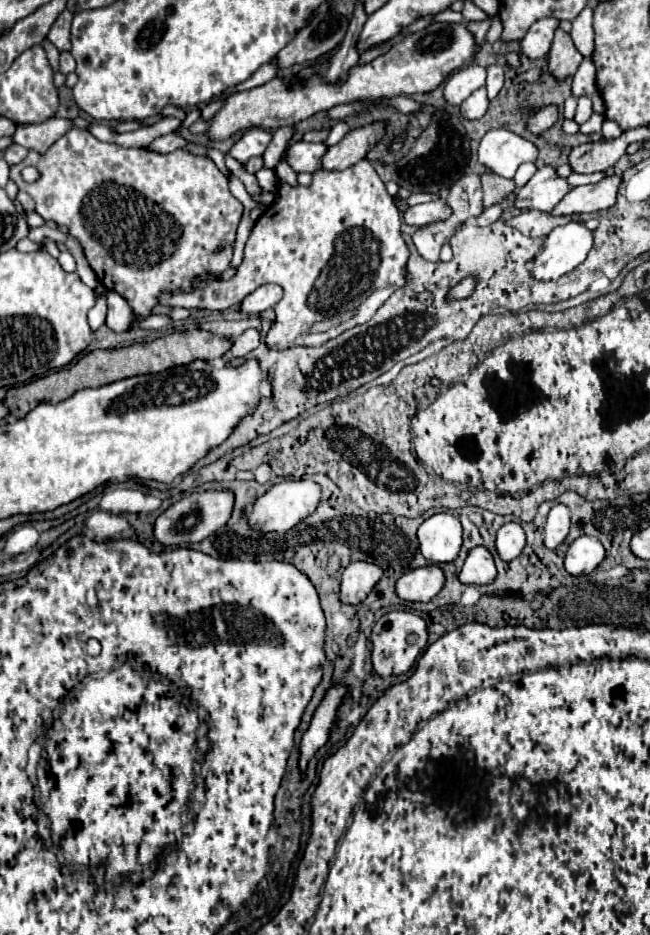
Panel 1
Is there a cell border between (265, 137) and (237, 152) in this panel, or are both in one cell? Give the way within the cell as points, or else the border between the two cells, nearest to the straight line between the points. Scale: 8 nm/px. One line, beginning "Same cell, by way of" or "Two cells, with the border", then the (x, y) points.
Same cell, by way of (252, 138), (247, 152)

